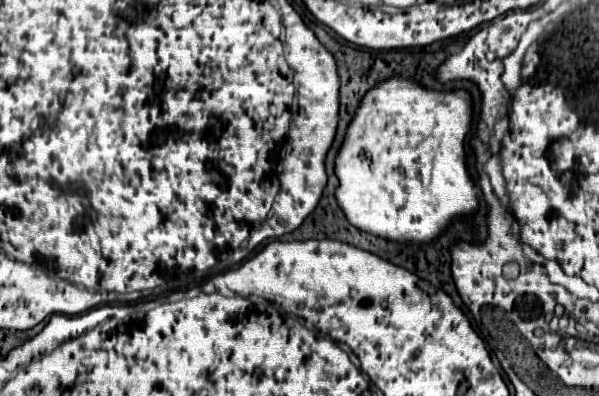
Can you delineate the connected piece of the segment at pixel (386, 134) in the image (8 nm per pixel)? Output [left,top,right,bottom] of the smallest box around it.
[335,77,477,243]

